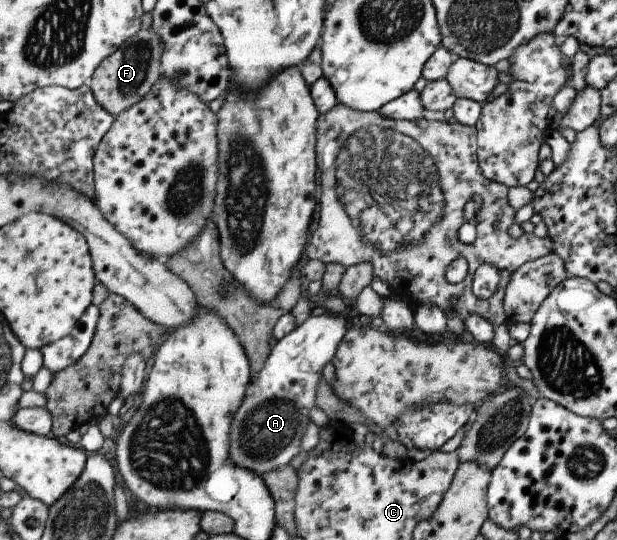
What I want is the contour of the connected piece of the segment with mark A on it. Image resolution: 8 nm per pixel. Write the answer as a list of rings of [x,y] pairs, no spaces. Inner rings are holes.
[[[340,314],[311,316],[272,347],[262,371],[249,383],[246,397],[242,399],[236,415],[230,421],[230,459],[238,467],[250,469],[262,478],[264,473],[288,465],[300,453],[304,431],[311,422],[310,409],[316,406],[316,391],[322,369],[326,363],[332,361],[334,353],[339,349],[339,343],[349,330],[347,322],[347,317]]]

